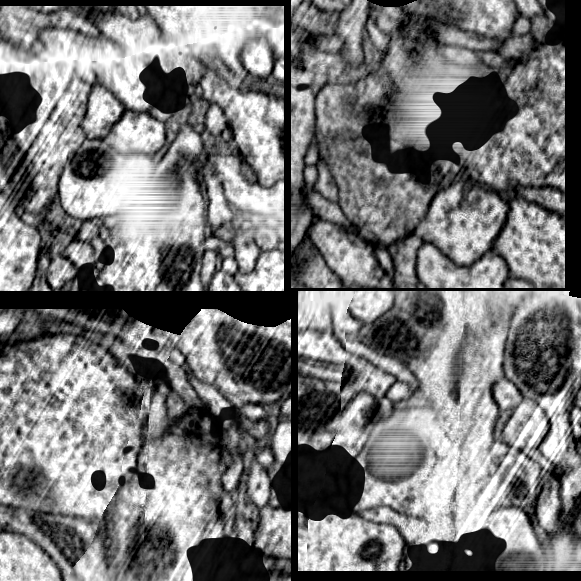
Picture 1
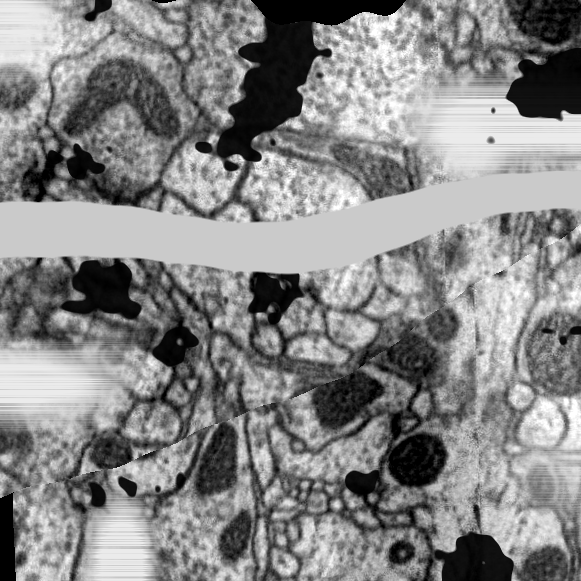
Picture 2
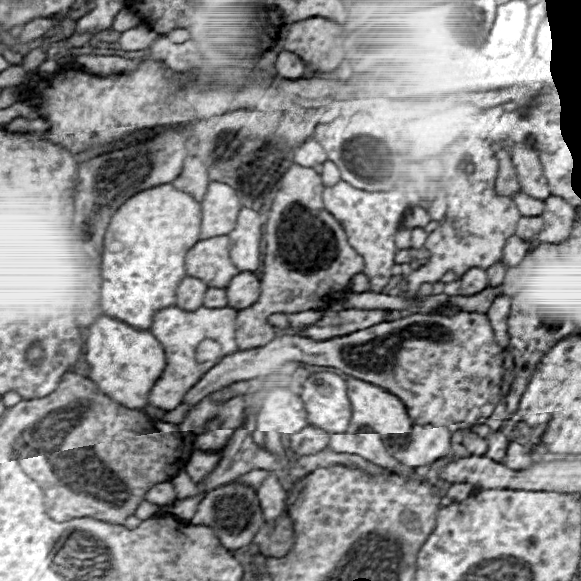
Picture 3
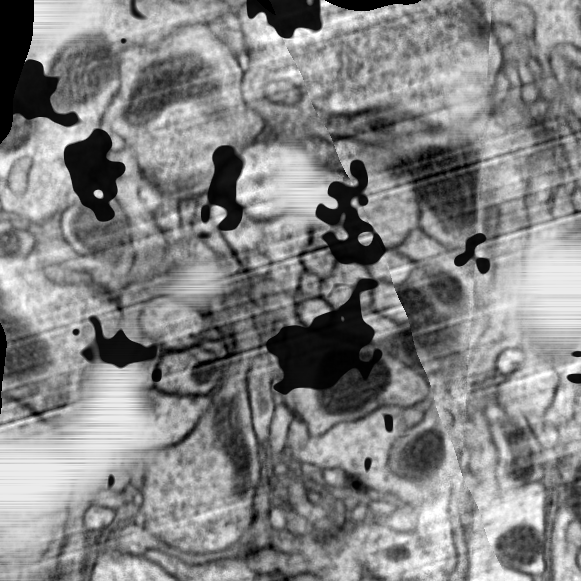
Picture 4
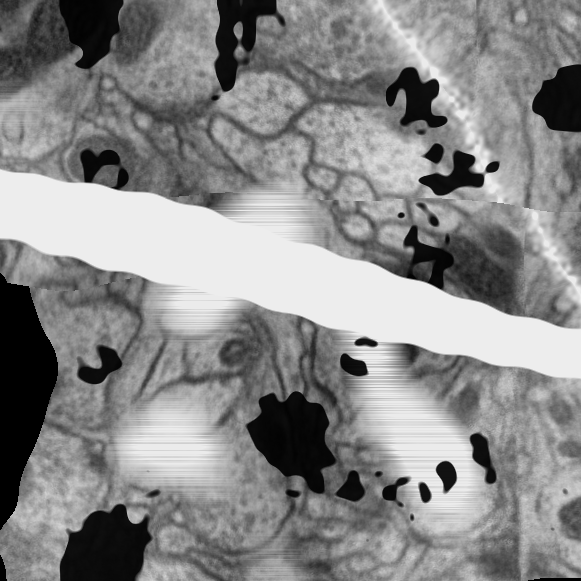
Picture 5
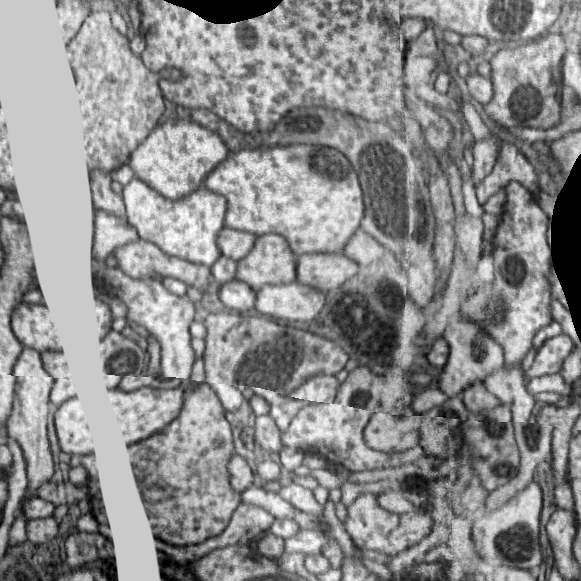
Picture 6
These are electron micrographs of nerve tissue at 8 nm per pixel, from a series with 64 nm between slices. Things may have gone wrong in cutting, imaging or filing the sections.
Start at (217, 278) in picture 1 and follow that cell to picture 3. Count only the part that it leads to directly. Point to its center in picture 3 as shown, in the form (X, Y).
(476, 280)

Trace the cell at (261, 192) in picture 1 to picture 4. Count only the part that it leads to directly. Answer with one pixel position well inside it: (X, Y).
(362, 448)

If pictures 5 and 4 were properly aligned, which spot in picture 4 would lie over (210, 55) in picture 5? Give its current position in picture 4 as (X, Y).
(220, 128)

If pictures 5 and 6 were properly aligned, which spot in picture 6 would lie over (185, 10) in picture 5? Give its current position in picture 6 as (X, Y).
(102, 70)

